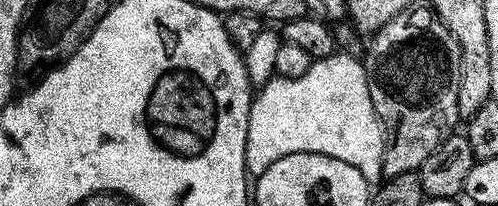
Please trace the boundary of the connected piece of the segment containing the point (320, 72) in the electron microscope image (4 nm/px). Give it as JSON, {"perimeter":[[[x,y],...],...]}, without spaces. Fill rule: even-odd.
{"perimeter":[[[335,51],[330,57],[319,57],[314,60],[313,65],[301,77],[278,77],[274,76],[272,80],[260,86],[258,97],[252,98],[249,107],[249,122],[247,123],[247,143],[245,144],[245,167],[250,174],[260,175],[263,171],[267,171],[267,167],[271,167],[271,163],[275,163],[275,159],[279,159],[288,153],[322,153],[328,157],[335,159],[343,159],[343,163],[351,163],[351,167],[355,167],[363,175],[363,179],[370,183],[377,183],[382,180],[381,168],[383,167],[383,151],[385,150],[385,129],[381,125],[381,121],[377,117],[375,107],[371,103],[371,95],[369,94],[369,80],[365,74],[365,66],[360,60],[357,61],[349,53],[341,53]]]}

